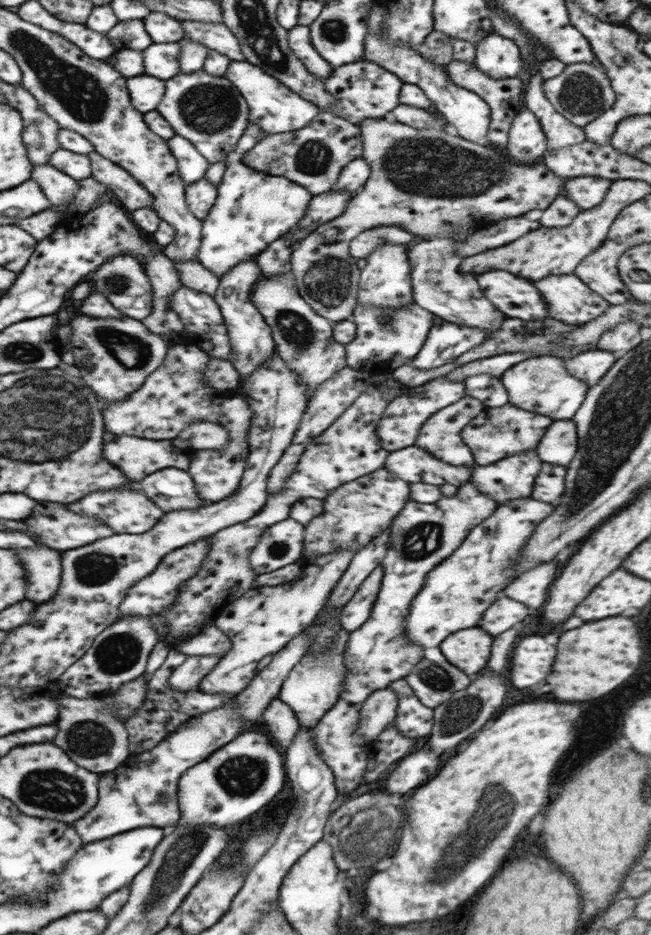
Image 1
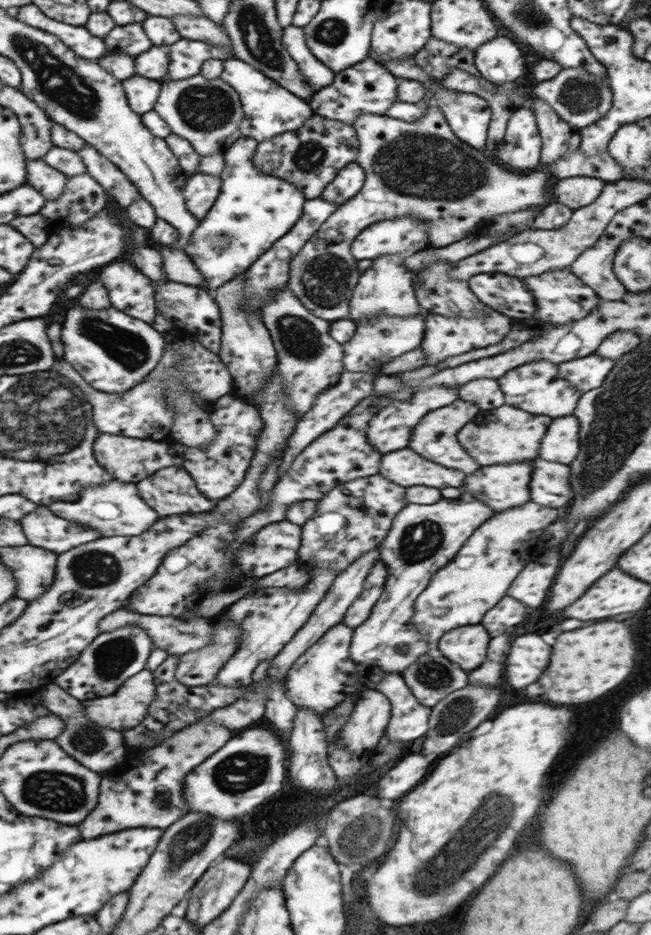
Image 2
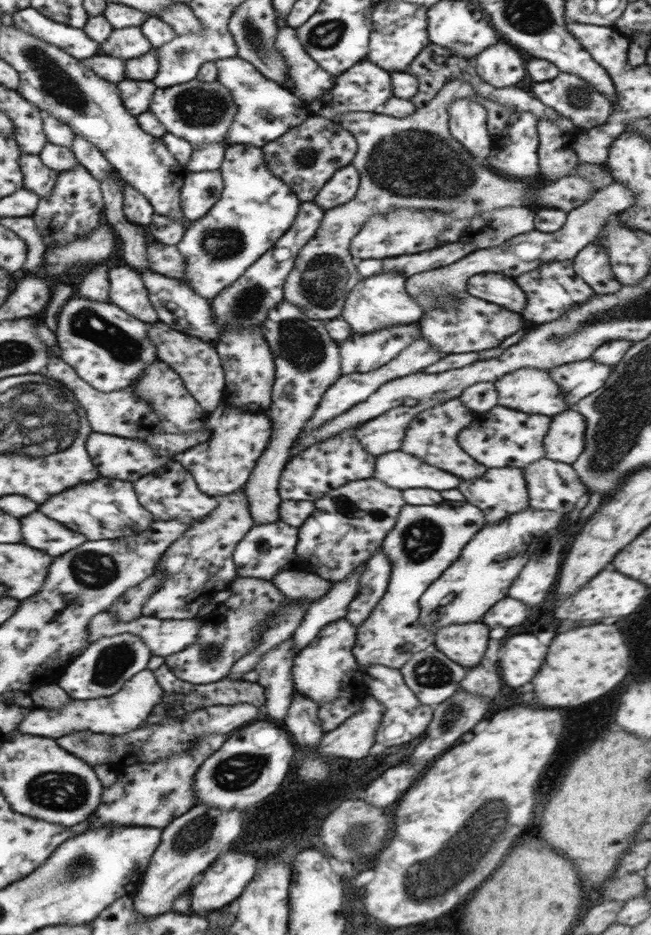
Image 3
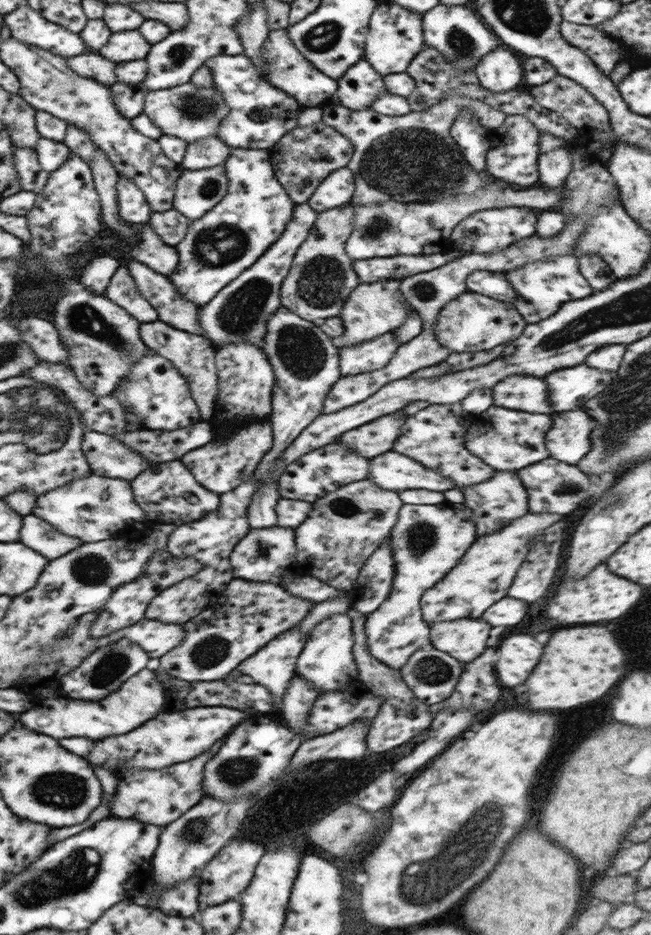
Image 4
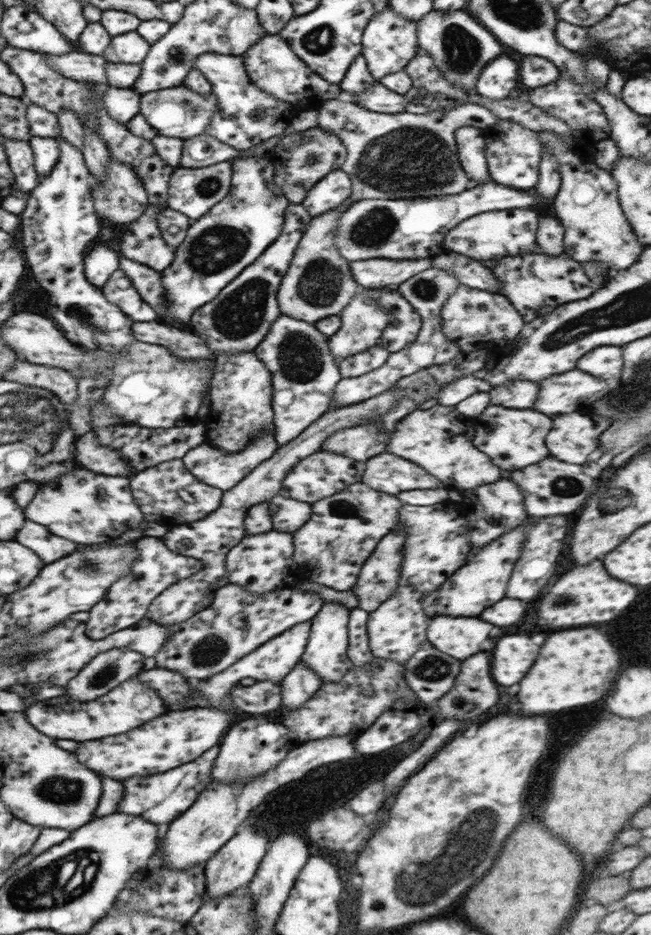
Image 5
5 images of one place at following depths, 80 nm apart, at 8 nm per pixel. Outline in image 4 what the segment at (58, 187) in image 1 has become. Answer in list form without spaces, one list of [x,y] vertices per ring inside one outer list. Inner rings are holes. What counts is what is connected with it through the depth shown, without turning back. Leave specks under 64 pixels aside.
[[[15,147],[13,163],[20,177],[21,191],[42,192],[50,172],[44,172],[37,159],[37,152],[33,148]]]

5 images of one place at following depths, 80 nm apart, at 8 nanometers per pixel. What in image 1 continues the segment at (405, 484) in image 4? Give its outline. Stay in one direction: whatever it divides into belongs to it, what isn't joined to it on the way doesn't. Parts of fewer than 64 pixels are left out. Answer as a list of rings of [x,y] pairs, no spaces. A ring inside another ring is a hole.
[[[415,445],[389,452],[383,466],[406,482],[426,482],[434,486],[454,484],[460,486],[472,476],[472,468],[456,468],[434,458]]]

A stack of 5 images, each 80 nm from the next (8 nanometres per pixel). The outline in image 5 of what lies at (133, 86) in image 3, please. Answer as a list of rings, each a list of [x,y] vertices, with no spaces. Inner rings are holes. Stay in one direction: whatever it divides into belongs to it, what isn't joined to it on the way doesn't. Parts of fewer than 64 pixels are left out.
[[[107,86],[103,88],[103,103],[107,113],[122,124],[140,114],[140,97],[142,94],[134,92],[131,87],[116,88]]]

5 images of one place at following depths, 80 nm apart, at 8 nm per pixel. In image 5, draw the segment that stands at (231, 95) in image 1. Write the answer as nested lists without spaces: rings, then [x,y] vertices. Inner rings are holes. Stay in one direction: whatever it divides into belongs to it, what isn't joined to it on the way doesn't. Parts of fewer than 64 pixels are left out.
[[[183,84],[147,92],[140,97],[140,114],[143,114],[148,124],[162,136],[191,139],[193,136],[202,135],[218,111],[217,98],[213,94],[204,96],[186,88]]]

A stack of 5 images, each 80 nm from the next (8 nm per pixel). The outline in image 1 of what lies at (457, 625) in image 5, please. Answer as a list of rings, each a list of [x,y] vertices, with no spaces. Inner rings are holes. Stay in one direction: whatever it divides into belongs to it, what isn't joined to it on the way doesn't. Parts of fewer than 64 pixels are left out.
[[[464,628],[447,636],[440,644],[440,650],[450,664],[461,672],[476,674],[488,664],[492,636],[482,628]]]

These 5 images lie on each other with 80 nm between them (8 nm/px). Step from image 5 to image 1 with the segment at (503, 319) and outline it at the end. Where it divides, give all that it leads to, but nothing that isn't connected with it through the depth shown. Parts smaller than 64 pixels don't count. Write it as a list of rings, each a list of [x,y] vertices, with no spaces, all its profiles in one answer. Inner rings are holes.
[[[436,317],[420,352],[410,361],[414,368],[428,370],[452,363],[455,358],[482,344],[492,331],[449,323]]]

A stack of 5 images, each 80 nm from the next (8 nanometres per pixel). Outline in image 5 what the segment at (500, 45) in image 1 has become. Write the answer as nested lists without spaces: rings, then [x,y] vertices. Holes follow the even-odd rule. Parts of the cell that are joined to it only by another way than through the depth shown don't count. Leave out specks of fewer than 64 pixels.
[[[503,53],[487,62],[478,78],[475,89],[480,96],[490,100],[502,100],[510,95],[518,84],[518,58]]]

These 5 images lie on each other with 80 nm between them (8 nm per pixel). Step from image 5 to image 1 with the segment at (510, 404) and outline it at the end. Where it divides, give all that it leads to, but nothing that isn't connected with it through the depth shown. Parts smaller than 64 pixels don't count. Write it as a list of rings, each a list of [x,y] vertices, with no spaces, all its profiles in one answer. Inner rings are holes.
[[[552,355],[532,356],[512,366],[502,376],[502,384],[508,390],[510,404],[524,408],[528,412],[550,416],[556,420],[570,420],[584,402],[588,386],[567,371],[565,359]]]

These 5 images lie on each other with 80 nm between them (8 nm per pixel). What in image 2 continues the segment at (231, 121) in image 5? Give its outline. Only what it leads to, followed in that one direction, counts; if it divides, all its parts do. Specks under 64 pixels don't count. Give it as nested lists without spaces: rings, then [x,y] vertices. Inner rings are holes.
[[[225,59],[219,78],[234,88],[241,100],[244,118],[239,122],[240,137],[248,136],[258,143],[268,141],[284,132],[298,130],[305,120],[315,114],[308,100],[288,92],[287,88],[282,88],[243,60]]]

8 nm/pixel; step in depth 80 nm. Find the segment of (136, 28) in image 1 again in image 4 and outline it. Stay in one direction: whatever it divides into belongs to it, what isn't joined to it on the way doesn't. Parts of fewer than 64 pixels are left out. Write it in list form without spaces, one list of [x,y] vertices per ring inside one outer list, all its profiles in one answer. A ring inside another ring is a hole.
[[[139,29],[112,32],[108,42],[98,51],[114,63],[130,62],[146,58],[151,44]]]

